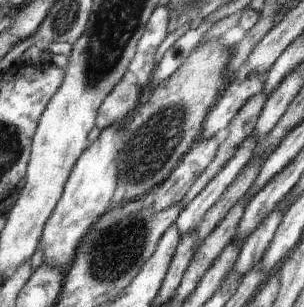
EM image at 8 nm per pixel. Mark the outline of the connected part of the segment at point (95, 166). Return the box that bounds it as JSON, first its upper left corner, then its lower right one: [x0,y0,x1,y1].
[39,121,122,267]

